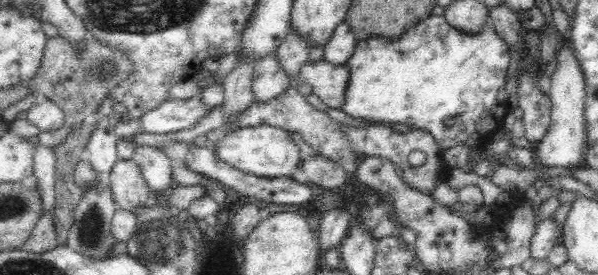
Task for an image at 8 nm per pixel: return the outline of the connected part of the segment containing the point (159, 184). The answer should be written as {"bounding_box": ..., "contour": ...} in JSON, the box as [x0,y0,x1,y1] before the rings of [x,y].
{"bounding_box":[132,144,175,197],"contour":[[[136,144],[132,159],[139,165],[143,177],[149,185],[151,197],[156,190],[163,190],[163,188],[175,185],[171,176],[175,163],[163,149],[151,145]]]}

